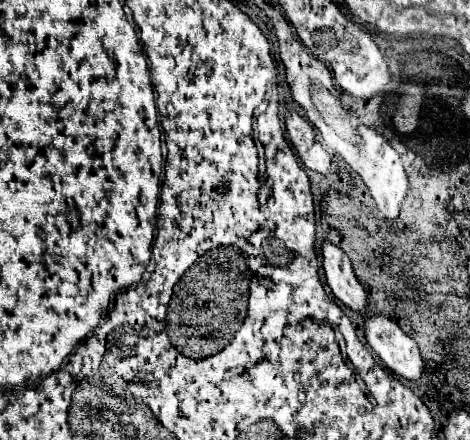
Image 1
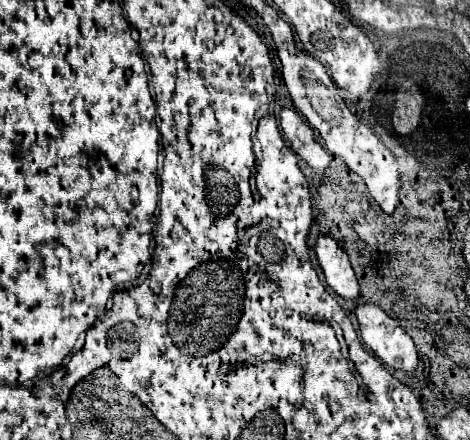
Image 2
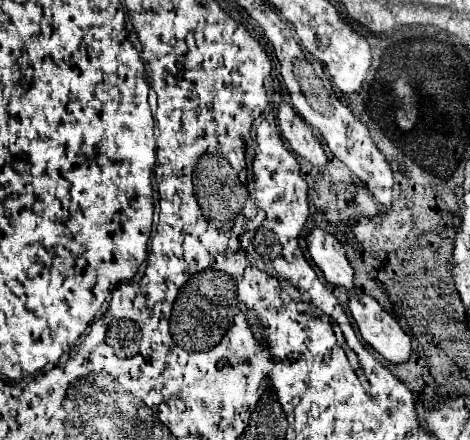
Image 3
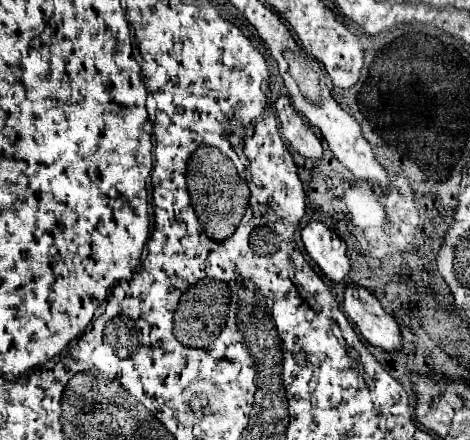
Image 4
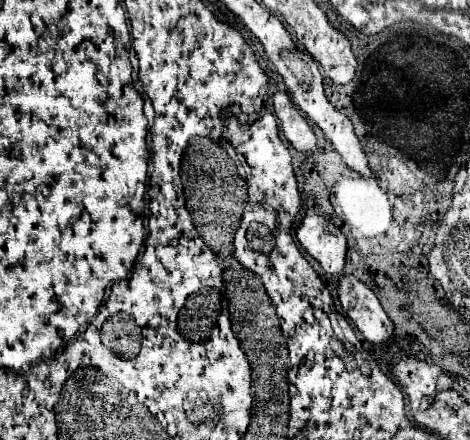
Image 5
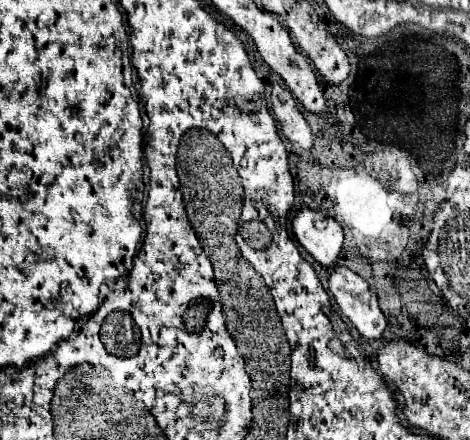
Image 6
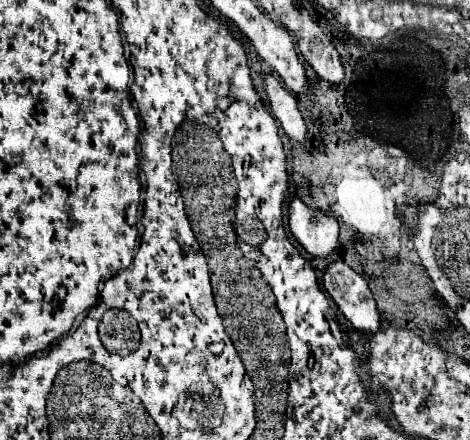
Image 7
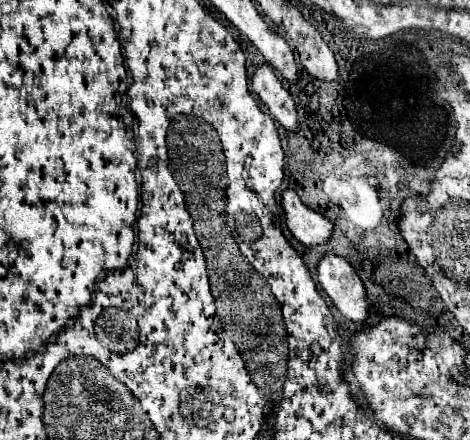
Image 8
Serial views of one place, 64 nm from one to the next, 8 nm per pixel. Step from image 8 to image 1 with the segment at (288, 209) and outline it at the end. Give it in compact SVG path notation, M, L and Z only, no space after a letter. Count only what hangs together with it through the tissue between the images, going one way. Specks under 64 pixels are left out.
M324 244L322 246L322 256L324 256L324 272L326 272L326 282L332 290L332 294L350 310L354 312L366 312L368 308L368 292L364 286L358 282L350 258L334 244Z

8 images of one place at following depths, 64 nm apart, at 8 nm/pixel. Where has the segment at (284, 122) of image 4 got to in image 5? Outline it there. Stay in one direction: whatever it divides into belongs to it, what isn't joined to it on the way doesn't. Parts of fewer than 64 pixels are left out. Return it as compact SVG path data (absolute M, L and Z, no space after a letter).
M276 92L274 94L274 116L280 120L282 134L286 136L286 140L298 152L312 154L312 152L318 150L312 126L298 112L298 108L292 104L292 100L290 100L290 96L286 92Z

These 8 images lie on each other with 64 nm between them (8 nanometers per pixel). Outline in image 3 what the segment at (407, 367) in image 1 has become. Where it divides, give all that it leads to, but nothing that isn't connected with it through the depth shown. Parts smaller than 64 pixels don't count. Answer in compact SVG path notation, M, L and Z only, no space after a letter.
M352 294L348 306L354 322L358 324L360 336L372 350L392 364L404 364L412 358L410 336L374 298L366 294Z

